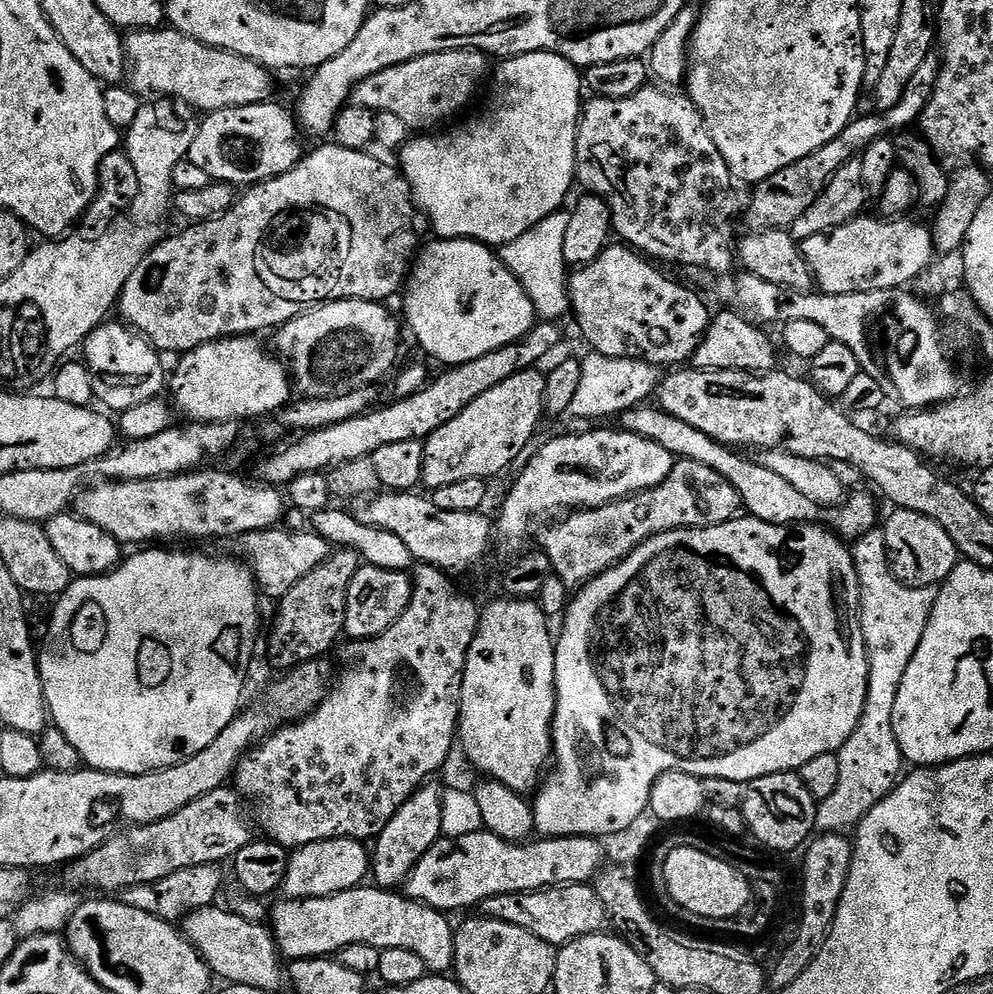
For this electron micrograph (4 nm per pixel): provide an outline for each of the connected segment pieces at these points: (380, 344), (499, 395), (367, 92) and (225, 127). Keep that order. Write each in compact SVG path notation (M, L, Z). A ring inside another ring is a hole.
M329 300L327 304L301 311L299 316L283 325L275 333L276 348L286 361L295 391L309 400L345 396L359 388L372 388L388 371L391 373L400 328L395 318L384 308L387 307L383 303L374 300Z
M536 368L522 370L514 374L514 378L506 378L506 382L498 382L494 390L486 390L482 398L474 398L474 402L470 402L470 406L466 406L466 410L462 410L458 418L450 418L446 426L438 426L438 430L434 430L434 434L430 434L428 439L423 441L424 461L420 474L423 487L435 490L442 486L450 486L450 482L464 482L466 478L478 478L488 482L491 481L491 476L506 471L520 455L523 457L524 447L531 442L532 435L540 424L540 418L546 412L545 379L545 373L540 373Z
M471 48L419 56L366 78L352 91L351 103L368 108L374 113L394 114L402 118L402 122L406 122L409 130L436 130L443 120L458 115L471 102L484 75L485 80L489 75L488 60L485 53Z
M277 102L209 112L199 121L188 160L206 170L209 181L255 186L290 171L302 159L301 129L291 111Z

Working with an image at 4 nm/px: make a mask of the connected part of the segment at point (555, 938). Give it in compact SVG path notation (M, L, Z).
M565 884L559 888L544 888L541 892L498 894L484 900L482 911L485 917L522 926L522 930L534 934L534 938L542 938L542 942L553 946L563 946L579 936L605 931L609 923L595 887L588 884Z

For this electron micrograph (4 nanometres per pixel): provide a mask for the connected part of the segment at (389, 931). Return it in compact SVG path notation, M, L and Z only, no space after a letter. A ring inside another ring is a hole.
M357 886L332 896L281 899L276 909L271 909L270 931L281 957L289 961L306 958L335 957L346 946L365 944L378 949L410 950L422 958L425 969L432 974L448 974L454 968L454 924L449 917L429 904L419 904L396 890L375 886Z

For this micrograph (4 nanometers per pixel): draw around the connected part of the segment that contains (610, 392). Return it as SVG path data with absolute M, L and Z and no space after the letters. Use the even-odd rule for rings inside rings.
M593 351L587 355L581 359L578 388L566 410L568 418L616 418L626 410L639 407L651 399L659 389L662 372L657 365L642 362L641 359L610 358L608 355Z

